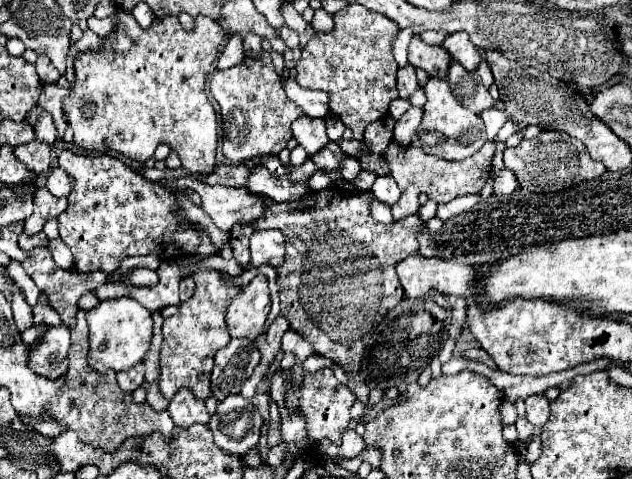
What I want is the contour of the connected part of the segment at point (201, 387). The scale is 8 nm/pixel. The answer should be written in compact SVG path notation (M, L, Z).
M200 267L192 277L196 281L194 295L180 303L178 313L168 317L162 327L164 341L160 351L160 391L168 399L172 399L180 387L190 387L198 399L206 399L210 395L214 355L230 341L224 317L230 301L242 293L242 289L234 285L224 271L218 269Z

